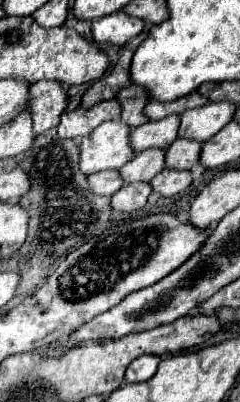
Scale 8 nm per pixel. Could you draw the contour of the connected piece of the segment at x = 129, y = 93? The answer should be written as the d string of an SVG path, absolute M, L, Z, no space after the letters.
M128 86L128 88L124 88L124 90L116 96L116 100L118 100L120 106L122 106L120 118L122 118L124 124L128 122L130 128L136 128L136 126L148 122L148 120L144 118L144 114L142 114L144 104L148 102L148 100L144 98L144 90L140 90L138 86Z

